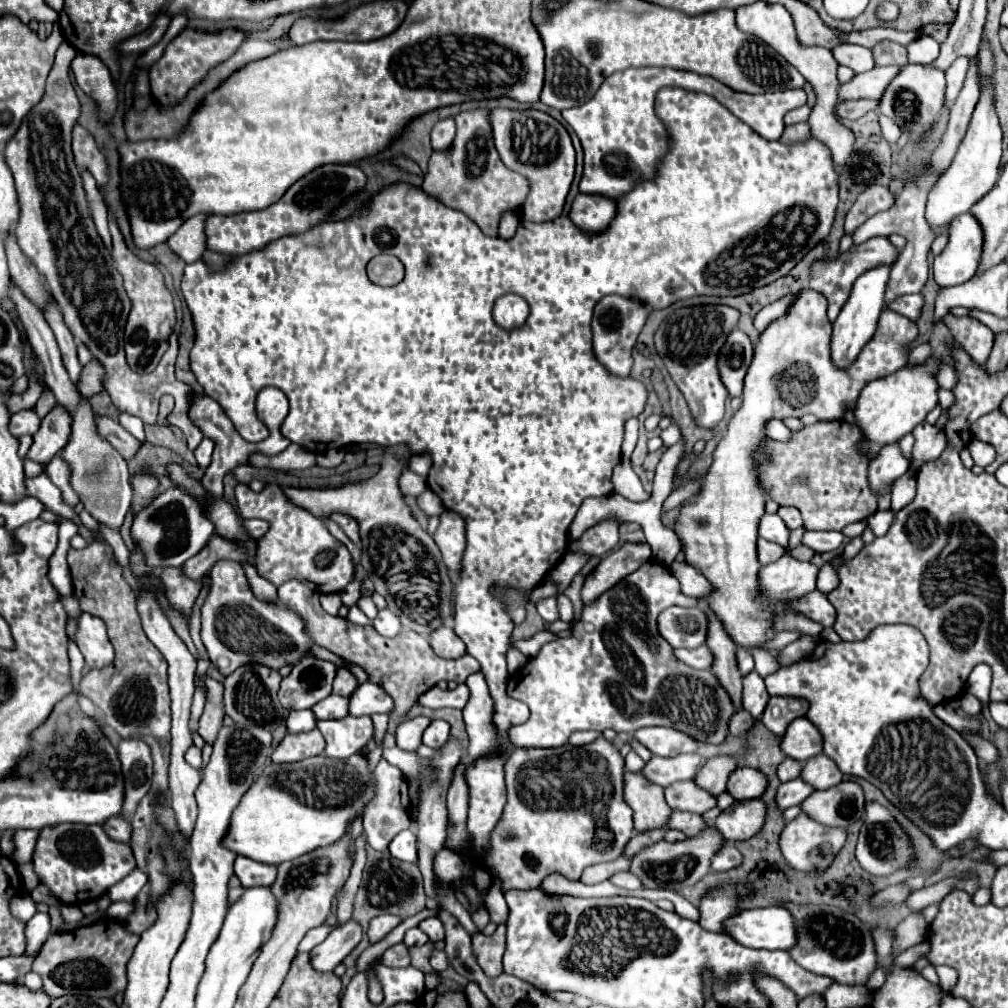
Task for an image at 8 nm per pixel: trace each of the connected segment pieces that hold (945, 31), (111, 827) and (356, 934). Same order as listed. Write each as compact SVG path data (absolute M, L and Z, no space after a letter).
M943 23L943 25L927 25L927 27L923 27L923 33L933 35L933 39L941 45L941 43L947 39L947 35L949 35L951 25L953 25L953 23Z
M111 817L111 821L105 821L103 829L105 829L105 833L109 833L109 837L115 839L115 841L127 843L129 837L131 837L131 823L129 823L129 819L125 819L125 817Z
M347 921L335 927L323 943L311 949L311 965L315 971L333 971L361 941L361 927L355 921Z

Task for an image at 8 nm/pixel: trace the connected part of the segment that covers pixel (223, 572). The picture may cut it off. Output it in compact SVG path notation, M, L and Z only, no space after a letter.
M217 561L211 569L211 589L203 603L203 627L201 639L207 653L225 677L229 671L243 663L263 663L267 667L279 669L287 663L297 661L311 647L311 639L303 631L303 621L291 609L281 605L263 603L255 599L245 579L245 573L237 561Z

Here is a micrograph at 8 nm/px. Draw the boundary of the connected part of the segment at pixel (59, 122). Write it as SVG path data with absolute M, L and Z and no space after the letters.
M53 69L53 75L47 77L47 85L45 85L45 95L43 99L25 115L21 127L17 129L17 133L5 143L3 155L5 161L9 163L9 169L15 177L15 187L17 187L17 195L19 195L19 207L21 207L21 217L15 229L17 235L17 243L21 247L21 251L33 261L33 265L37 265L39 273L45 277L47 287L53 295L53 299L57 301L65 323L69 327L69 331L73 333L77 343L83 343L87 349L91 349L93 357L97 361L101 361L101 367L105 369L105 391L109 393L113 405L129 415L139 417L143 423L155 425L157 423L157 407L159 407L159 397L163 393L177 393L177 405L175 405L175 425L185 433L187 437L187 445L191 451L197 449L197 445L201 443L201 431L197 427L193 427L191 419L187 417L187 409L189 409L189 391L193 391L189 385L181 383L175 379L173 373L173 365L177 359L177 333L173 333L168 339L168 349L165 355L161 357L157 369L151 375L137 375L129 369L127 361L125 361L125 351L123 351L123 329L127 323L127 315L129 315L129 297L123 289L123 281L121 281L121 273L115 271L115 267L111 267L111 253L105 249L105 245L101 243L101 237L95 231L93 219L91 215L87 215L87 199L85 199L85 191L83 191L83 183L81 183L81 175L75 167L73 161L73 153L71 153L71 129L75 125L79 117L79 101L77 95L73 91L71 79L69 79L69 69L61 71L61 69Z

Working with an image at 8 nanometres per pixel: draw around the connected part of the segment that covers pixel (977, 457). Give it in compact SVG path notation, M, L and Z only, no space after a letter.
M973 439L967 447L971 451L971 457L973 457L975 465L979 465L979 467L985 467L995 459L995 449L991 445L987 445L987 443L981 443L981 441Z

